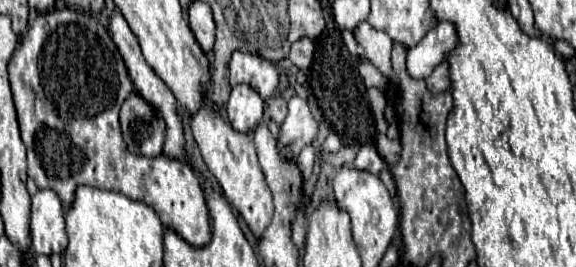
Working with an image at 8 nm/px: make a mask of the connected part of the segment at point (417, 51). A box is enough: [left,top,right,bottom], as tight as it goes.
[407,22,455,78]

